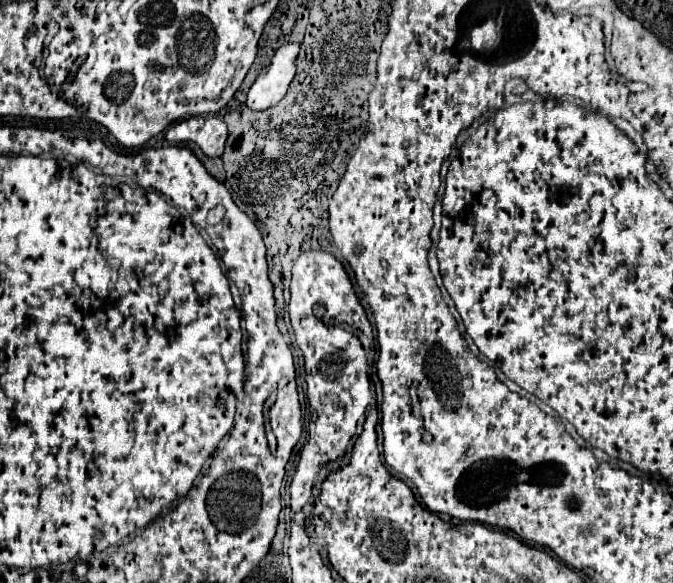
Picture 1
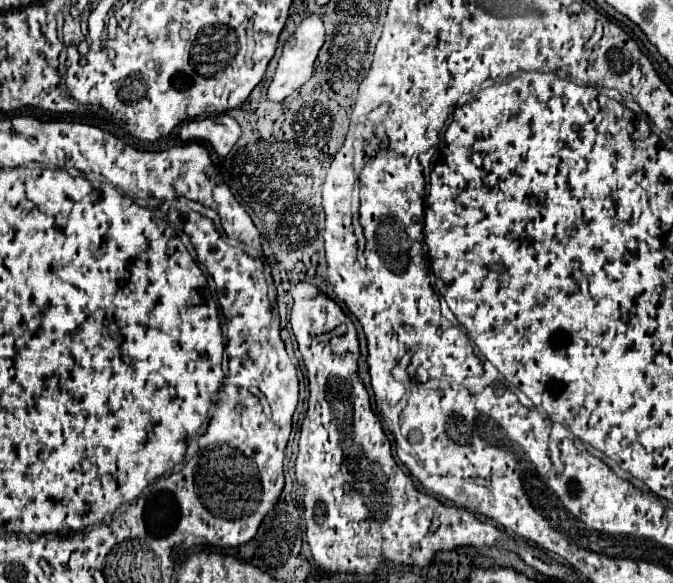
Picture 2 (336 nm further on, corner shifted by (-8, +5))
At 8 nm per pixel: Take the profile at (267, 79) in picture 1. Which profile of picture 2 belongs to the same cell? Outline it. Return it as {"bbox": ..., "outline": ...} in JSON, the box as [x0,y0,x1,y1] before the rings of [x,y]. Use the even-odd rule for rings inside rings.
{"bbox":[268,16,324,102],"outline":[[[308,16],[298,28],[296,32],[286,40],[284,48],[282,48],[282,56],[278,60],[278,68],[276,68],[276,74],[268,86],[268,100],[272,102],[280,102],[284,100],[286,96],[290,96],[292,92],[296,92],[304,82],[310,80],[312,76],[312,66],[314,66],[314,60],[318,56],[318,50],[322,48],[324,44],[324,24],[318,16]]]}

